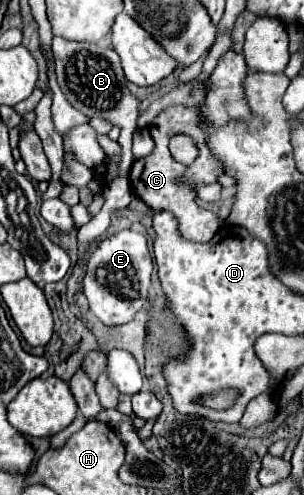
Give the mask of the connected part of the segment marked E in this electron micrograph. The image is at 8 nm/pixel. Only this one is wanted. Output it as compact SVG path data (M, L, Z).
M120 230L118 234L106 238L98 250L90 256L84 276L84 296L90 302L90 312L106 326L126 324L134 314L146 304L152 258L146 246L146 238L132 230Z

